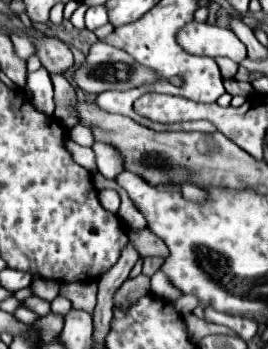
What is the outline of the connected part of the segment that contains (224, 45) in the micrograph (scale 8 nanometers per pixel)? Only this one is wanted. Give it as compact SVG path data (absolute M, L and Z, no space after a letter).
M188 22L176 34L178 44L196 56L226 56L234 62L242 62L246 58L246 46L230 32L230 28L218 28L206 22Z

